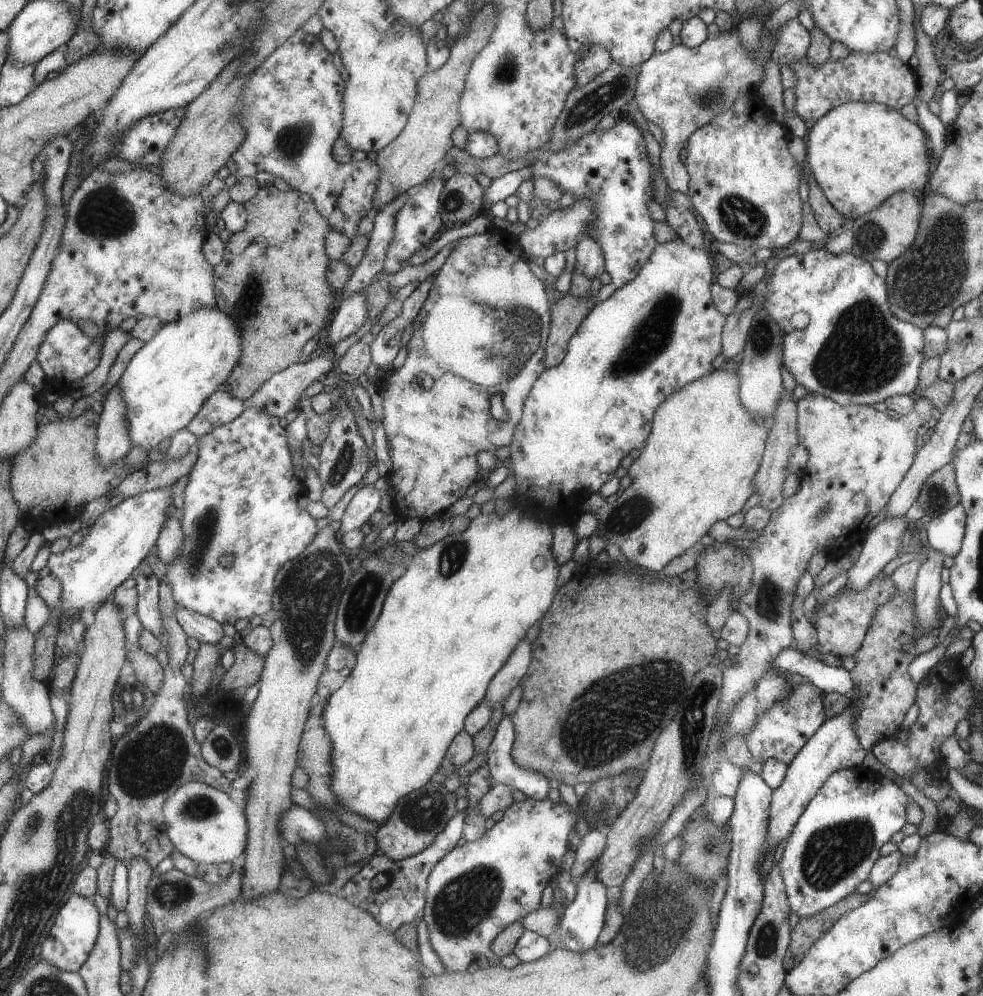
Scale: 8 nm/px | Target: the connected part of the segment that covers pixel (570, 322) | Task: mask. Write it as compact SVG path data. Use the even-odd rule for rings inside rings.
M566 294L551 306L551 326L546 340L546 368L557 366L566 356L570 338L585 320L591 307L597 303L594 296L579 298L578 295Z

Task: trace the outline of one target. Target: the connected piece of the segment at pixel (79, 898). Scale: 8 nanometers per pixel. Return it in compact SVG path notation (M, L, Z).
M83 894L72 895L63 906L63 910L59 910L49 936L41 943L40 958L57 968L79 972L94 952L101 930L101 921L101 914L93 904L93 898L85 898Z

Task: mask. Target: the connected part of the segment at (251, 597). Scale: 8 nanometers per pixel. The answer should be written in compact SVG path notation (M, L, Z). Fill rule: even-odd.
M248 404L231 422L198 437L197 445L198 458L186 474L187 483L183 488L180 522L183 542L177 548L177 558L165 565L162 578L171 590L174 608L193 610L218 623L225 623L229 618L237 621L263 615L271 606L277 570L301 554L318 534L313 518L305 510L307 490L301 484L304 480L291 476L285 430L277 424L275 416ZM227 554L233 556L233 562L229 568L223 568L219 556Z

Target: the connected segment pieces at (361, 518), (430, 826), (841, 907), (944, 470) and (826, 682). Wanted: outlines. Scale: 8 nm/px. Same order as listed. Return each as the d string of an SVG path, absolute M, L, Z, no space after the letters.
M372 485L357 490L351 496L340 518L341 534L359 528L367 519L374 519L377 516L379 500L380 496Z
M431 778L425 786L399 798L390 818L387 818L387 822L381 824L373 835L377 842L377 852L396 861L426 849L434 841L434 837L446 828L450 818L455 816L456 799L455 795L446 789L445 783L439 784L436 778Z
M851 892L821 913L809 918L798 918L797 924L791 928L787 953L782 960L783 968L788 971L797 966L815 944L837 922L843 914L864 904L869 898L866 893Z
M947 462L941 468L935 470L925 480L916 501L923 512L933 514L933 516L960 503L961 496L958 494L956 475L951 462Z
M792 648L782 650L773 662L775 670L787 670L795 672L803 678L807 678L825 694L835 692L837 694L849 695L853 682L850 671L826 665L822 661L815 660Z

